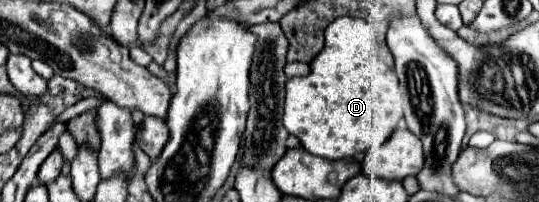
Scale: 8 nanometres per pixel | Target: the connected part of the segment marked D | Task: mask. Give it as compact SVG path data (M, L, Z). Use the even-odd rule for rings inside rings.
M339 17L327 27L325 47L311 63L311 73L307 77L293 77L287 81L283 125L301 141L303 149L307 149L311 155L331 161L355 157L373 145L383 145L391 137L391 131L405 127L399 83L395 73L377 57L375 29L367 21Z

